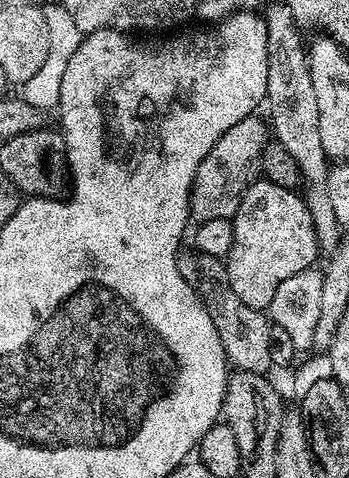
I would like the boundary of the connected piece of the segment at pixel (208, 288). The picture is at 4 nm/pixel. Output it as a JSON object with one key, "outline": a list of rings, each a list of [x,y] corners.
{"outline":[[[213,259],[208,262],[209,277],[199,284],[201,302],[207,307],[207,315],[211,315],[211,323],[215,323],[215,331],[219,331],[219,343],[223,343],[225,360],[237,371],[268,374],[274,368],[271,363],[270,320],[262,310],[247,307],[235,291],[231,291],[229,276],[224,264]]]}

